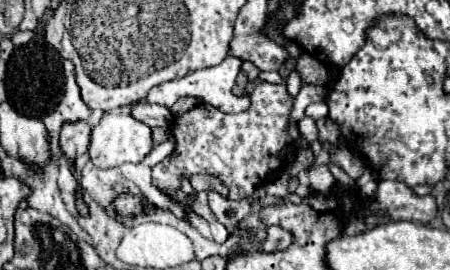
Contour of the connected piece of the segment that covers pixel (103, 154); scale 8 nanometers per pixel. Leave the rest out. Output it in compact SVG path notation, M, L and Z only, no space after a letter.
M119 107L119 109L103 113L99 123L93 127L89 157L95 167L109 169L109 167L119 167L123 163L139 163L151 151L151 147L153 147L151 129L145 123L137 121L129 113L129 107Z

